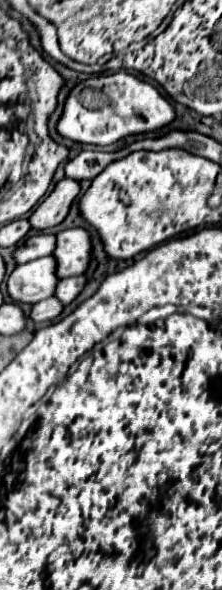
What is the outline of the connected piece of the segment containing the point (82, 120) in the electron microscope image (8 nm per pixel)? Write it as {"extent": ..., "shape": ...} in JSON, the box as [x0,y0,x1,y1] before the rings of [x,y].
{"extent":[57,70,175,147],"shape":[[[121,70],[113,75],[93,75],[73,87],[57,131],[77,143],[107,147],[127,135],[149,133],[167,127],[175,119],[173,105],[149,83]]]}

